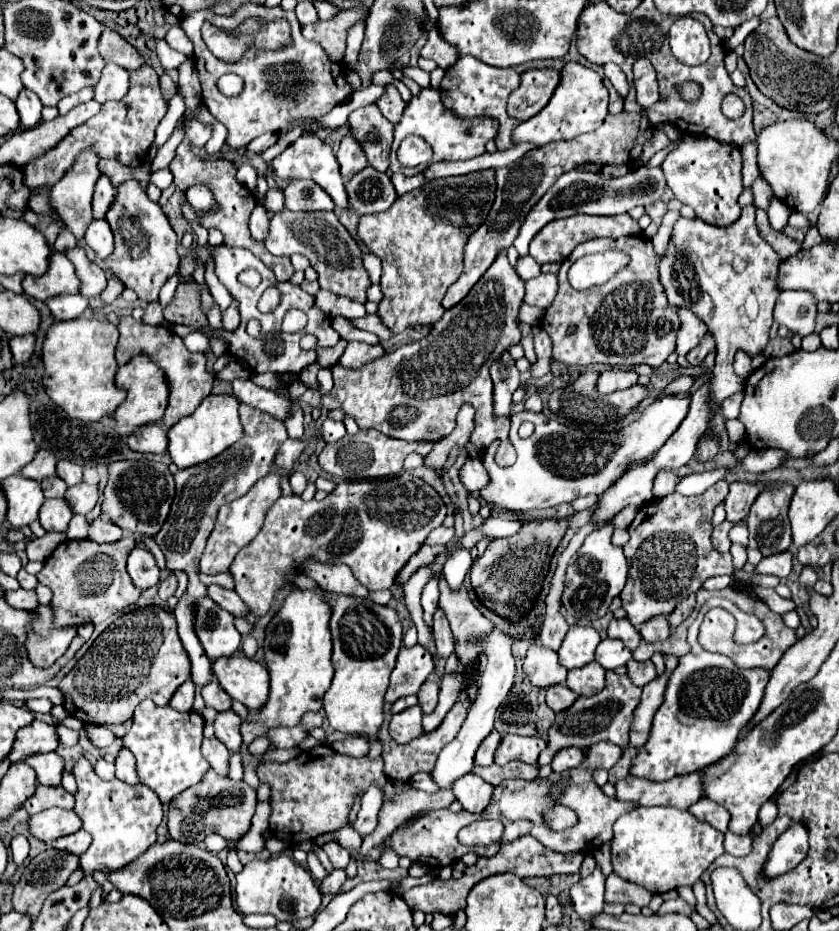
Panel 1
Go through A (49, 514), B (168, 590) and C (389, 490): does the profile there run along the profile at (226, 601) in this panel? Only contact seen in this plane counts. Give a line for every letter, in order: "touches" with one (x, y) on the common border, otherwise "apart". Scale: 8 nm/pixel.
A: apart
B: apart
C: touches (241, 599)

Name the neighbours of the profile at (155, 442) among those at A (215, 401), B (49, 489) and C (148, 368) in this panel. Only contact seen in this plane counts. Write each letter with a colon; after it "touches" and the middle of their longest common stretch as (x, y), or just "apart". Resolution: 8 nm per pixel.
A: touches (168, 440)
B: apart
C: touches (143, 425)

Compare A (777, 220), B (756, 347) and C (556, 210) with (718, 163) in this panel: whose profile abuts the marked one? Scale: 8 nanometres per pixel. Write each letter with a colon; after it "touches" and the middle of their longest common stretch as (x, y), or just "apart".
A: apart
B: touches (719, 225)
C: touches (664, 175)

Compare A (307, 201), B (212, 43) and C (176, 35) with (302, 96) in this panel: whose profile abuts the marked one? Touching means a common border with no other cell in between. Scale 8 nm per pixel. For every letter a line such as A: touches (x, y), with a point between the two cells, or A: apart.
A: apart
B: touches (251, 49)
C: touches (189, 39)

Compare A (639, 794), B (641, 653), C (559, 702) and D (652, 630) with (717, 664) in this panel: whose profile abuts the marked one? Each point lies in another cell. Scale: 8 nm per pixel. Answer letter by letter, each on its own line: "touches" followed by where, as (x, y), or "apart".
A: touches (668, 778)
B: apart
C: apart
D: apart

